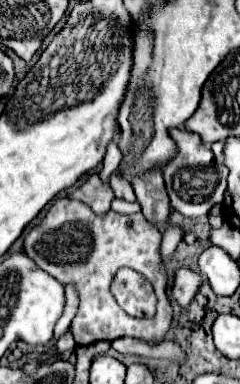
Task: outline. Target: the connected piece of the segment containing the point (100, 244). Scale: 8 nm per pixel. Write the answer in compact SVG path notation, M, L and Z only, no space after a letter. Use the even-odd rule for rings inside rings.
M60 198L46 212L44 220L32 228L24 238L24 252L32 260L54 276L62 284L76 284L80 294L80 308L72 320L70 332L78 346L88 346L98 340L116 340L132 336L144 342L160 342L172 324L172 306L166 296L166 268L160 256L162 232L158 226L148 222L144 214L94 214L88 206L76 200ZM128 266L144 274L158 296L158 310L154 318L132 318L128 316L110 294L110 282L118 268Z

